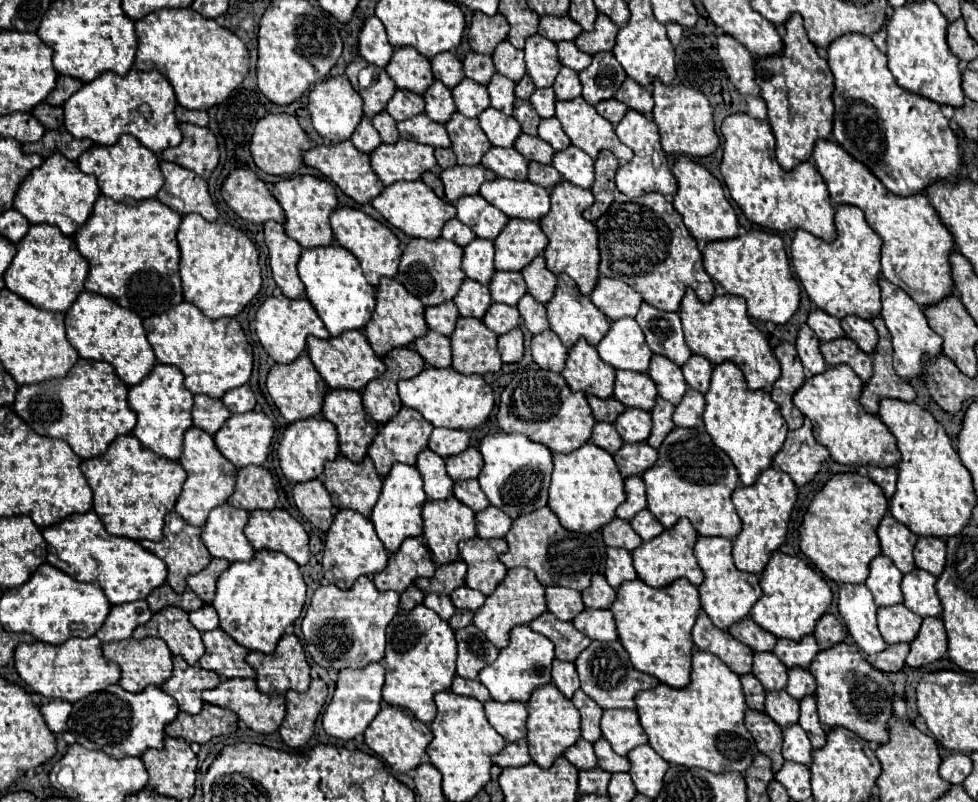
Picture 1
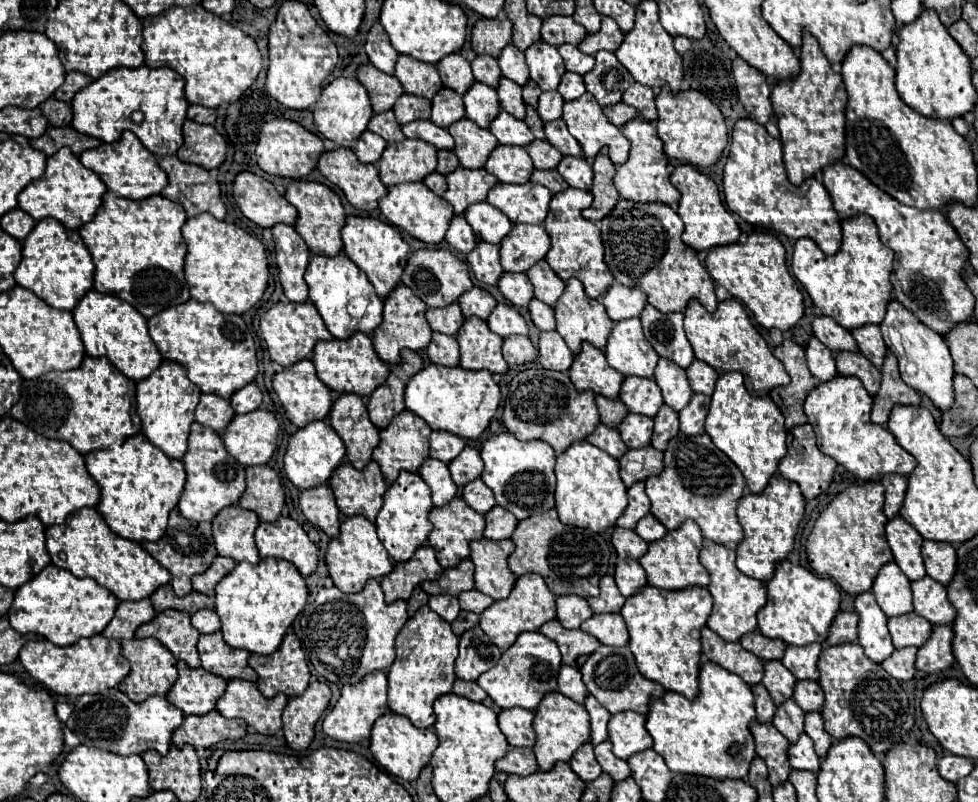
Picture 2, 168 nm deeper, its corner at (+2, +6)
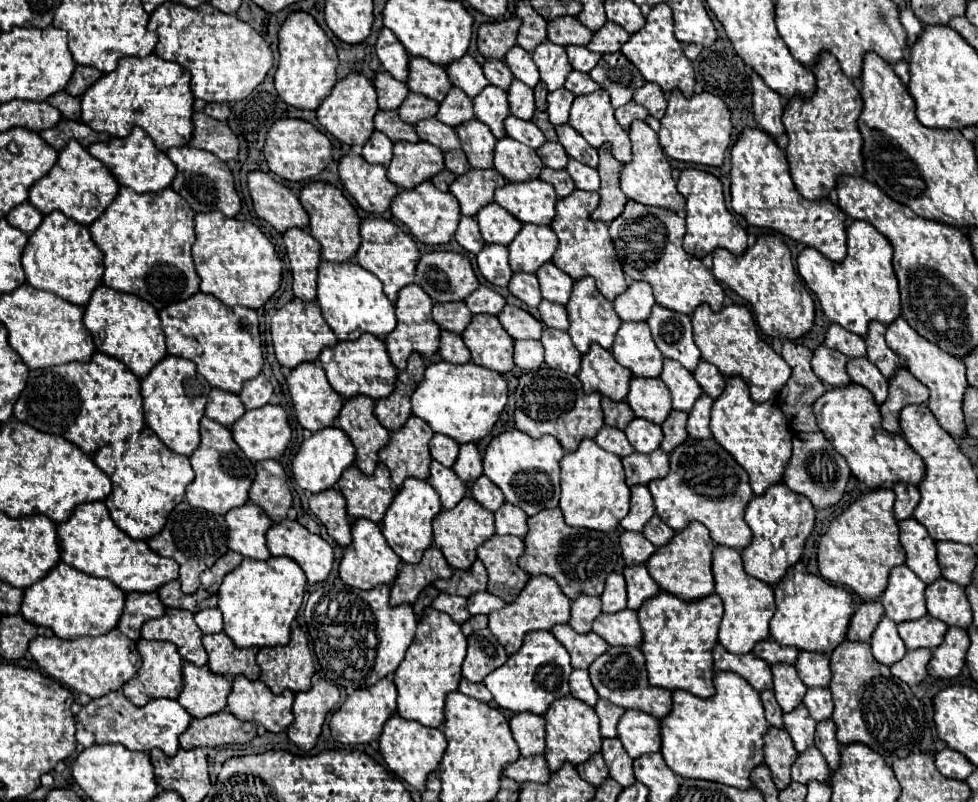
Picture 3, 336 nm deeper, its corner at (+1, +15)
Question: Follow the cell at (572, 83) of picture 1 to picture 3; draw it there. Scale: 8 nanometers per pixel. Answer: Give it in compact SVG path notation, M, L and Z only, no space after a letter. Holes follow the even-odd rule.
M572 71L566 79L566 89L578 97L578 95L590 95L590 93L598 91L600 85L596 85L596 81L592 81L590 75L586 75L582 71Z

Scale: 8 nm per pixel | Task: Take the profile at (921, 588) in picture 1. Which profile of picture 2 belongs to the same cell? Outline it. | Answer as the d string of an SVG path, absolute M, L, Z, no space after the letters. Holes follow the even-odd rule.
M925 576L911 582L913 612L927 618L931 624L951 624L955 610L947 600L947 590L937 580Z

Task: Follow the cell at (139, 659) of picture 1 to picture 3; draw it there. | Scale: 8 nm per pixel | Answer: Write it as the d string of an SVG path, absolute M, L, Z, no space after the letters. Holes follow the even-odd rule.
M140 639L138 641L138 651L142 655L142 669L138 671L138 677L134 677L132 681L128 681L122 687L122 693L126 695L126 699L138 707L146 705L152 699L176 699L184 687L182 683L182 657L178 655L176 645L170 643L162 643L162 641L146 641Z

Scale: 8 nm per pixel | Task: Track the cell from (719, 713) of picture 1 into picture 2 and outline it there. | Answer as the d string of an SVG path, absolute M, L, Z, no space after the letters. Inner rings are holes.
M715 662L701 664L699 672L699 694L689 700L677 692L665 692L665 698L657 698L653 706L649 706L647 714L647 732L653 738L653 750L665 758L665 764L673 772L683 774L701 774L711 778L745 778L749 772L749 764L755 758L755 744L749 732L749 722L755 718L753 692L749 684L745 684L735 674L729 674L725 668Z

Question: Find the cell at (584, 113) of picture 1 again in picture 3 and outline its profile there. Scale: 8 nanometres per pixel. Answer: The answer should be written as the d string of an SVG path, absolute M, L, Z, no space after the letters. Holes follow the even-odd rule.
M598 89L596 93L590 93L586 97L576 97L572 103L572 111L570 111L570 121L568 121L592 147L600 149L604 143L612 145L612 155L620 161L620 163L630 163L632 161L632 145L630 145L630 137L626 131L622 131L622 127L618 125L618 121L614 119L614 107L610 105L610 95L604 89Z

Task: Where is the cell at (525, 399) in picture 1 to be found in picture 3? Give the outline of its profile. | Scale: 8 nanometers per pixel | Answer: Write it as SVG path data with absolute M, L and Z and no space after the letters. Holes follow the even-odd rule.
M542 365L538 371L524 373L516 389L516 427L530 437L554 435L566 451L574 451L582 439L594 439L598 429L604 427L604 415L600 407L600 393L586 395L576 375L554 371Z

